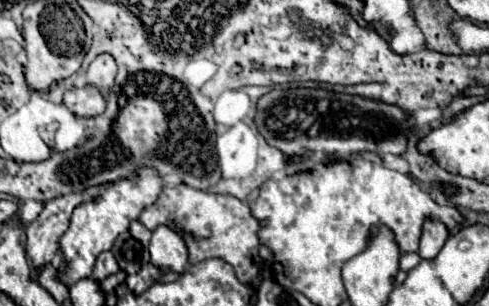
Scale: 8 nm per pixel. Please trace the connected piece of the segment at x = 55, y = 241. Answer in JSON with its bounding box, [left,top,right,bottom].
[25,193,93,277]

